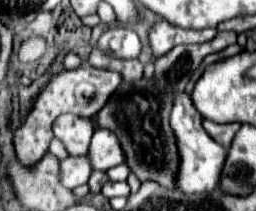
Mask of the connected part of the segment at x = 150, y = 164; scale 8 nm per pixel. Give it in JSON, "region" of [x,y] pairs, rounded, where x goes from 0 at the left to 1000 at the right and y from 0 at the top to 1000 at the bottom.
{"region":[[[918,147],[848,156],[832,194],[785,213],[691,213],[637,270],[605,280],[605,355],[590,374],[559,365],[527,393],[473,393],[457,431],[426,460],[402,517],[379,536],[379,602],[426,611],[457,640],[465,687],[488,725],[488,773],[512,820],[559,858],[605,858],[621,877],[652,877],[652,896],[684,896],[684,858],[699,829],[699,706],[660,592],[668,498],[684,498],[684,450],[723,431],[754,336],[785,308],[793,270],[816,251],[871,242],[887,213],[926,194]]]}

